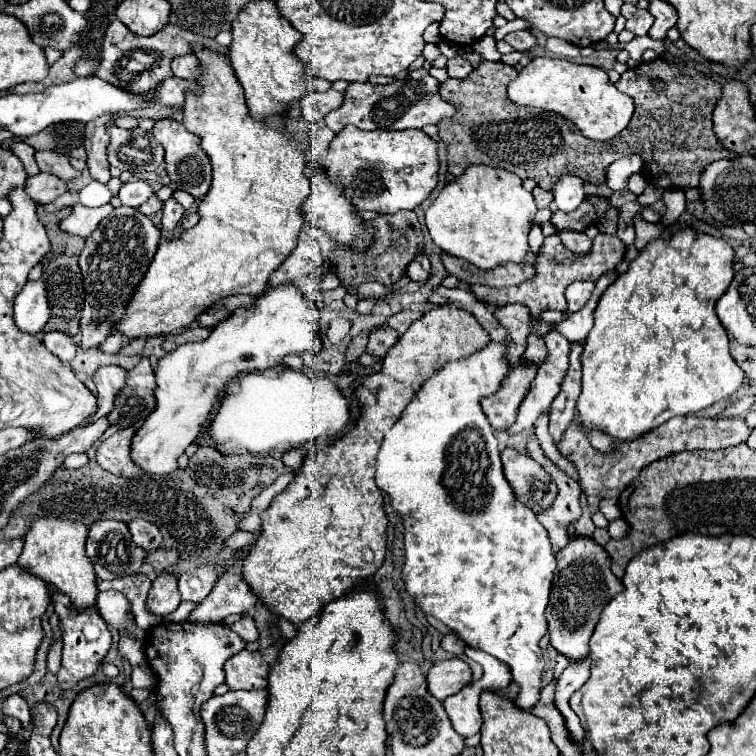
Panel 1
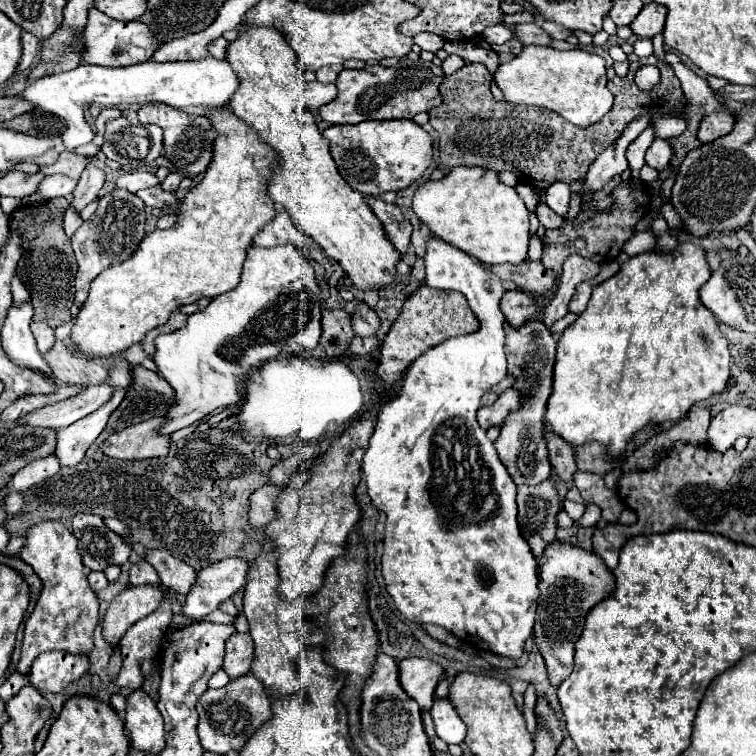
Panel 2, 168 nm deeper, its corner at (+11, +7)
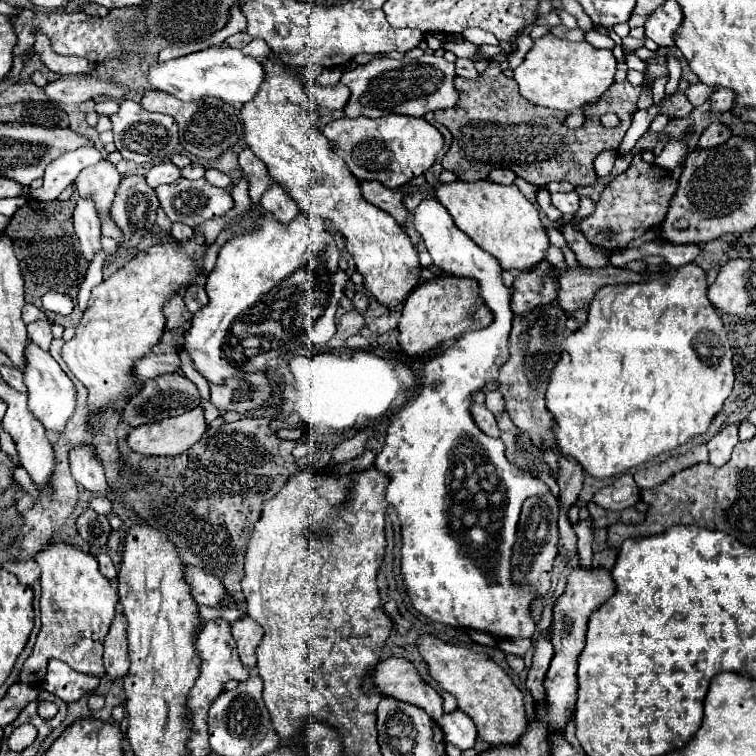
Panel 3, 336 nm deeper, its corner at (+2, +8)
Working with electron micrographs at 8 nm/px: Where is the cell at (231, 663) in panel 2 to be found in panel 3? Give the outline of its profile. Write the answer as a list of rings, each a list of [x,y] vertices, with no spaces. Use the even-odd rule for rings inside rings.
[[[245,617],[241,621],[235,621],[231,631],[239,649],[241,663],[245,663],[247,669],[255,669],[255,647],[263,639],[263,629],[251,617]]]

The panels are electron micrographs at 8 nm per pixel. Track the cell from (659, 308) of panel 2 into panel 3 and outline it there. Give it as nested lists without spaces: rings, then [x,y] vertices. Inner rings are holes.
[[[687,263],[681,267],[675,267],[673,271],[665,271],[659,275],[653,275],[651,279],[643,279],[639,283],[621,283],[621,285],[607,285],[597,291],[593,303],[589,305],[589,319],[571,335],[567,335],[561,343],[561,359],[555,365],[547,389],[547,409],[557,421],[555,433],[557,433],[557,445],[563,455],[573,457],[583,465],[587,473],[593,477],[611,477],[617,473],[623,473],[635,465],[641,465],[655,455],[663,451],[671,451],[677,445],[687,443],[691,437],[701,435],[711,425],[713,417],[723,409],[725,399],[731,395],[735,381],[733,373],[733,351],[727,341],[727,333],[721,321],[721,315],[717,315],[717,309],[707,299],[707,273],[697,263]]]

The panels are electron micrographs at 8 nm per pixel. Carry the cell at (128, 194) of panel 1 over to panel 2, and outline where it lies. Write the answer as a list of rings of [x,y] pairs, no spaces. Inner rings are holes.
[[[130,172],[130,174],[122,174],[116,180],[116,188],[126,188],[128,192],[138,192],[142,188],[150,188],[160,184],[160,180],[156,178],[154,172]]]

